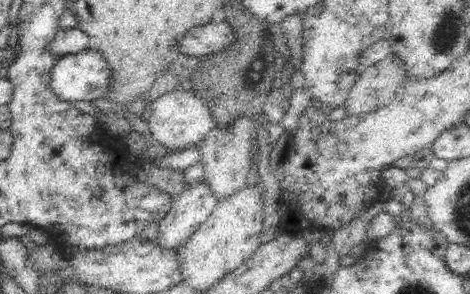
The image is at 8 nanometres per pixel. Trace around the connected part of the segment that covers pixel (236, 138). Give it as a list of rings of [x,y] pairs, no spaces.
[[[242,112],[235,117],[229,127],[216,126],[200,142],[198,147],[200,153],[200,163],[205,169],[205,182],[213,191],[213,194],[220,200],[230,197],[232,193],[240,191],[246,186],[246,179],[250,173],[250,142],[256,138],[256,133],[260,123],[266,122],[262,114],[246,114]]]

